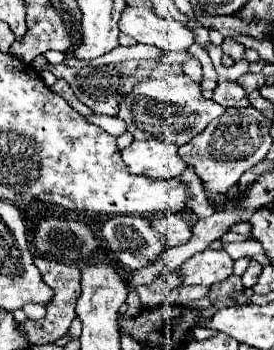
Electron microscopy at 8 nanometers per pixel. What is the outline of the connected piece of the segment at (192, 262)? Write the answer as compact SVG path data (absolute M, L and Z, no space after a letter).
M203 250L189 258L181 268L183 284L201 284L213 286L215 282L223 282L233 272L233 260L225 250Z

